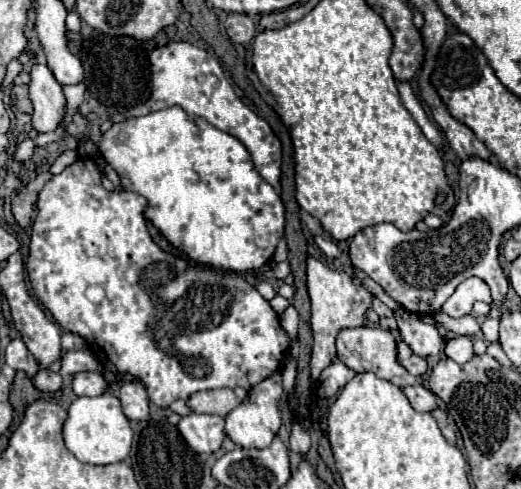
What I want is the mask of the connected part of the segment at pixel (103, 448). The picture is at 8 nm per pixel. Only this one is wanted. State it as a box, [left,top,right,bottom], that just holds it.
[64,389,132,465]

